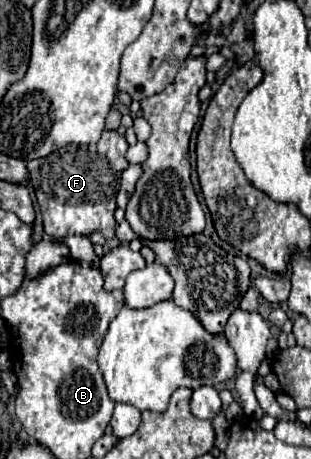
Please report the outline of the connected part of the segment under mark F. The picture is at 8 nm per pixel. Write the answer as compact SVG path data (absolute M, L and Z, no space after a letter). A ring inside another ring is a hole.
M103 131L95 145L85 149L63 147L43 159L27 163L29 179L37 195L43 215L43 229L53 239L67 235L85 235L99 231L105 239L115 237L115 195L119 189L121 173L129 165L125 159L127 141L117 131Z

